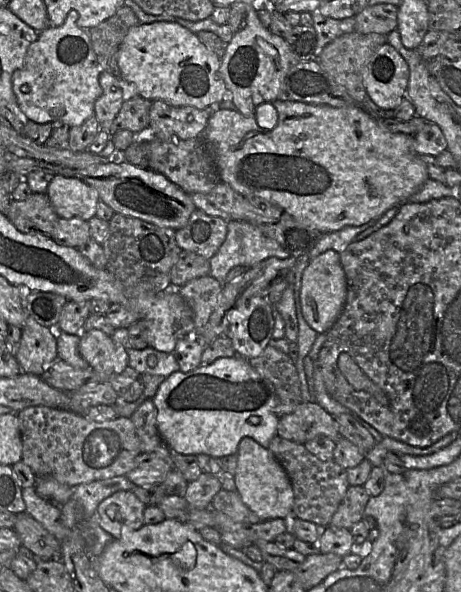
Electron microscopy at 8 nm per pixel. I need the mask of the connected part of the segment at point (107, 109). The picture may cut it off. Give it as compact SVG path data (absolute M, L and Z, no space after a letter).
M108 71L100 73L99 83L102 94L95 102L94 117L99 123L100 130L110 132L113 121L124 103L123 91L119 78Z

